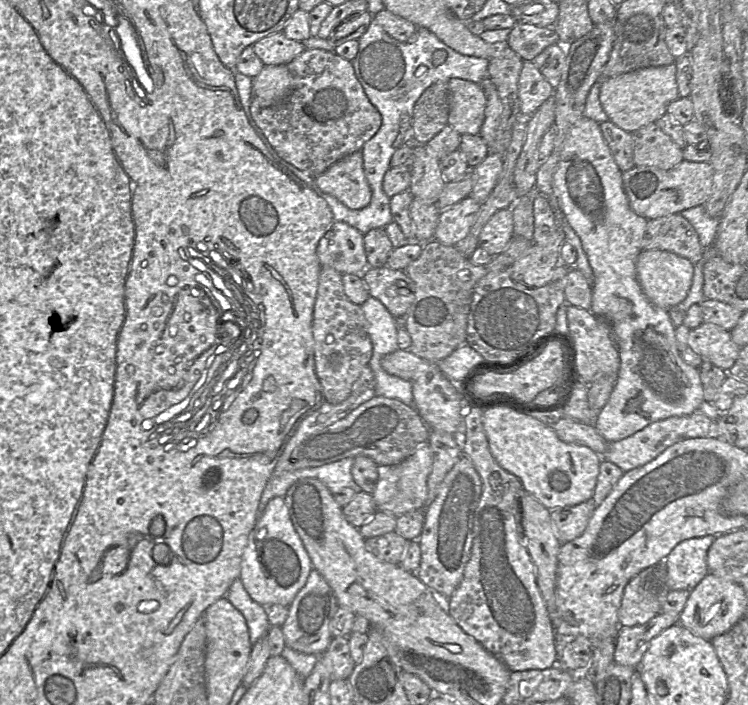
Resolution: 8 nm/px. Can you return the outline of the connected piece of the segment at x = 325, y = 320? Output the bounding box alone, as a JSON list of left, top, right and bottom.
[312,267,372,405]

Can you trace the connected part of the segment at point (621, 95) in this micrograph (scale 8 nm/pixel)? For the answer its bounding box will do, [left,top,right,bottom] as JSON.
[600,65,679,132]

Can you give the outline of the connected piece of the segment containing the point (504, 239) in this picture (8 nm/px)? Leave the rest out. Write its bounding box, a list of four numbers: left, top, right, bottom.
[479,208,514,255]

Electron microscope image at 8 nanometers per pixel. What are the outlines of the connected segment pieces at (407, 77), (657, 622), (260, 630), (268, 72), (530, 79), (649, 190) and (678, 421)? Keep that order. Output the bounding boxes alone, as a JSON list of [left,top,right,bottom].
[[283,19,489,234],[613,612,678,669],[225,578,271,645],[252,65,293,106],[518,61,554,118],[622,160,713,220],[602,409,714,472]]

